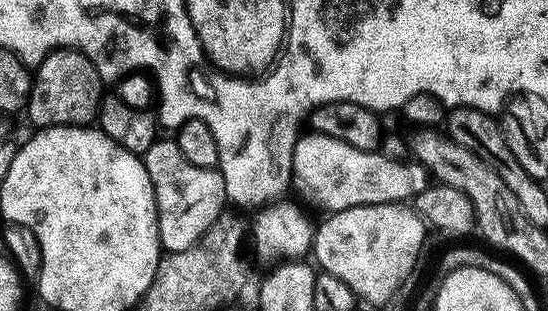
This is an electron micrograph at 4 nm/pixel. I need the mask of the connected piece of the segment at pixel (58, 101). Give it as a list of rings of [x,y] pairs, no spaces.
[[[65,48],[54,50],[37,66],[32,77],[34,83],[24,114],[30,117],[34,128],[88,126],[97,119],[98,106],[104,97],[104,83],[86,54]]]

